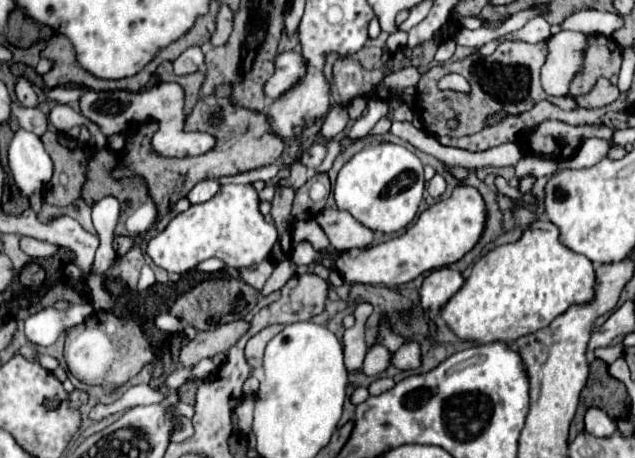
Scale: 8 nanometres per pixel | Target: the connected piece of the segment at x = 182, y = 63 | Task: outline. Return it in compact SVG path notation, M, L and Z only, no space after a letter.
M197 45L189 47L173 61L175 75L189 75L189 73L195 73L203 67L205 67L205 55L203 55L203 49Z

